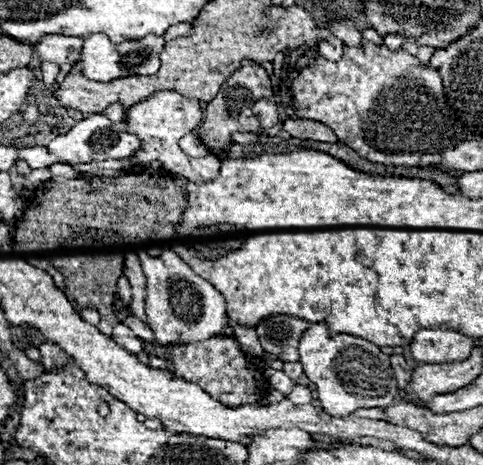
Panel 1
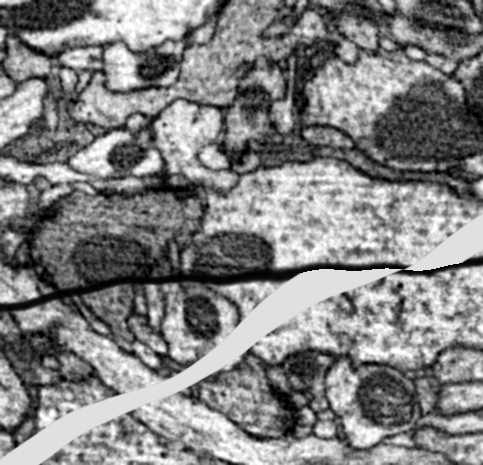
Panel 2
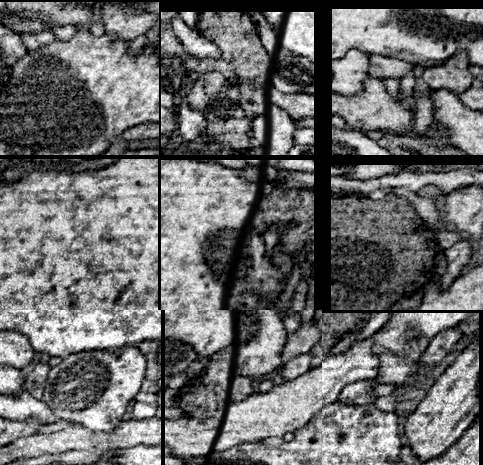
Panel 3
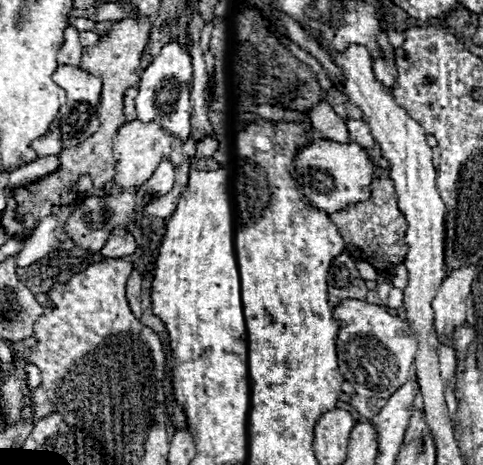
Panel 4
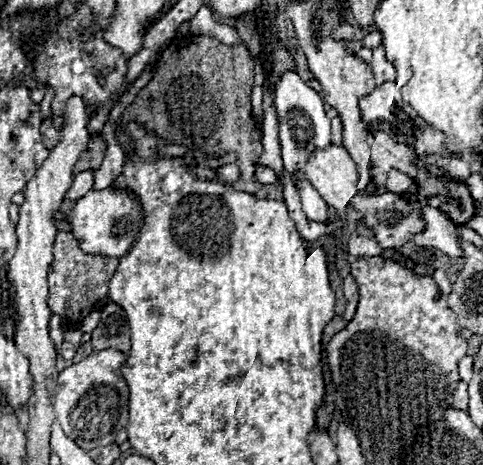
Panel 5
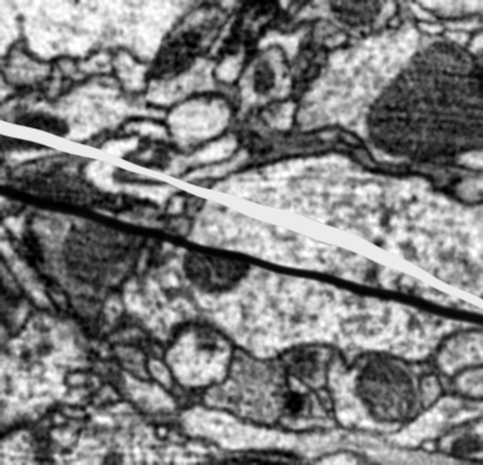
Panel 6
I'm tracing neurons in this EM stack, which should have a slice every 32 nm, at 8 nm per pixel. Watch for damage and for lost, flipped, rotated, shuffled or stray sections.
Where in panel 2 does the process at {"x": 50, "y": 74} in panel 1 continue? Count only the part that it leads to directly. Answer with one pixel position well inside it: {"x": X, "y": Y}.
{"x": 69, "y": 78}

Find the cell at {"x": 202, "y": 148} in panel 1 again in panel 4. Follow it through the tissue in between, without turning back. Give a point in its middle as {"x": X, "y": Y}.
{"x": 163, "y": 180}

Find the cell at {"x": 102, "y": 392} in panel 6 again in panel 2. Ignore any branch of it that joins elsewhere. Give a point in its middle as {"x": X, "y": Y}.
{"x": 72, "y": 368}

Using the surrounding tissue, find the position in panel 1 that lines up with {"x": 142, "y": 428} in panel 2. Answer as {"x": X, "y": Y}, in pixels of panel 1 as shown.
{"x": 119, "y": 406}

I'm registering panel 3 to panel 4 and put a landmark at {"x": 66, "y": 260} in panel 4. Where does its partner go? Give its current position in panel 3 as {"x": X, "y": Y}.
{"x": 178, "y": 72}

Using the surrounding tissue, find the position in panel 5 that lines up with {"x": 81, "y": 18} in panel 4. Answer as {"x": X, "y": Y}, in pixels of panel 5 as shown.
{"x": 368, "y": 35}

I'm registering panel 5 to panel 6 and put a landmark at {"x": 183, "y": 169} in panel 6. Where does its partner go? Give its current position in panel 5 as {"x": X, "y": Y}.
{"x": 292, "y": 174}

